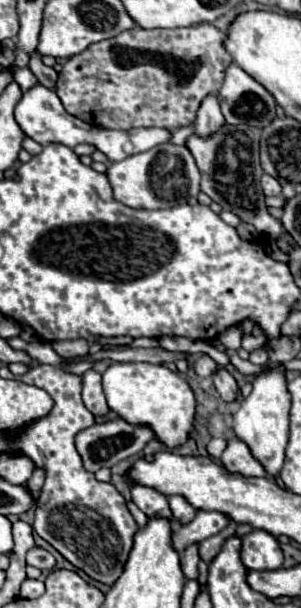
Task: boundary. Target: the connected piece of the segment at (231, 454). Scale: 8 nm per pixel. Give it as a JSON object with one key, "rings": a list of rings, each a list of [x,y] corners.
{"rings":[[[238,438],[228,442],[228,448],[224,450],[220,460],[228,472],[236,472],[242,476],[268,476],[264,466],[252,456],[250,448]]]}

